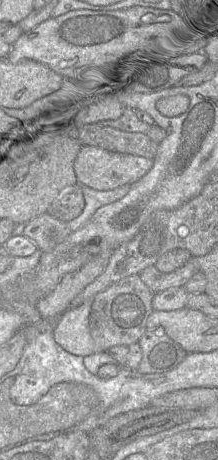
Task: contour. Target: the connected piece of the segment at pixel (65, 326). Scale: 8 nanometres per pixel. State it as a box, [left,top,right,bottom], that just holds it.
[53,301,95,357]

